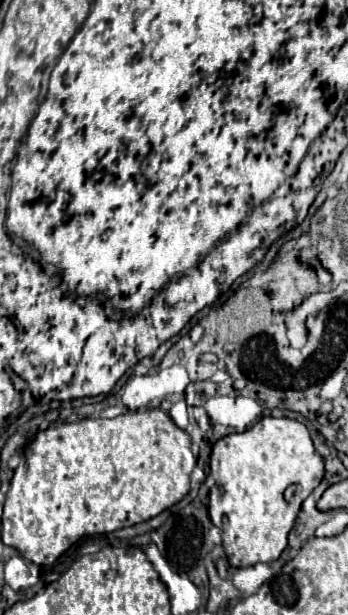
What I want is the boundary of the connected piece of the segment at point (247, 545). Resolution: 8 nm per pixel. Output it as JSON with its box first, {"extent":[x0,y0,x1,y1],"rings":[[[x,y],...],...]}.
{"extent":[208,417,324,567],"rings":[[[262,417],[244,433],[222,437],[212,447],[210,475],[214,487],[210,489],[208,513],[212,523],[222,531],[224,553],[234,567],[250,567],[256,563],[270,563],[280,557],[288,545],[288,533],[301,509],[302,501],[324,477],[324,459],[316,453],[306,425],[294,419]]]}

